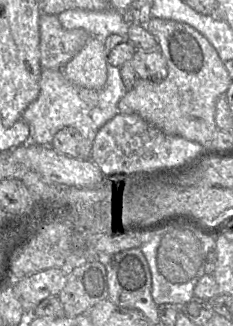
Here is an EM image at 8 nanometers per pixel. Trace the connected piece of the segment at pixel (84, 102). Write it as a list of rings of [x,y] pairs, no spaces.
[[[108,65],[107,81],[101,89],[87,89],[71,83],[63,75],[62,69],[43,69],[39,95],[22,115],[22,119],[30,128],[30,141],[40,146],[50,146],[58,131],[73,127],[88,140],[92,150],[98,131],[119,113],[118,103],[126,93],[120,69],[112,65]]]

